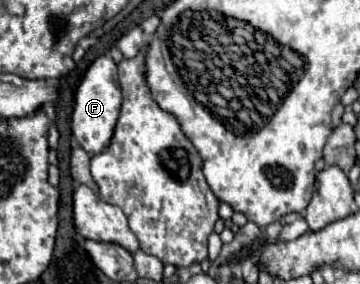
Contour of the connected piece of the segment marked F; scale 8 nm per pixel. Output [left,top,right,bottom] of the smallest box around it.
[72,55,122,155]

